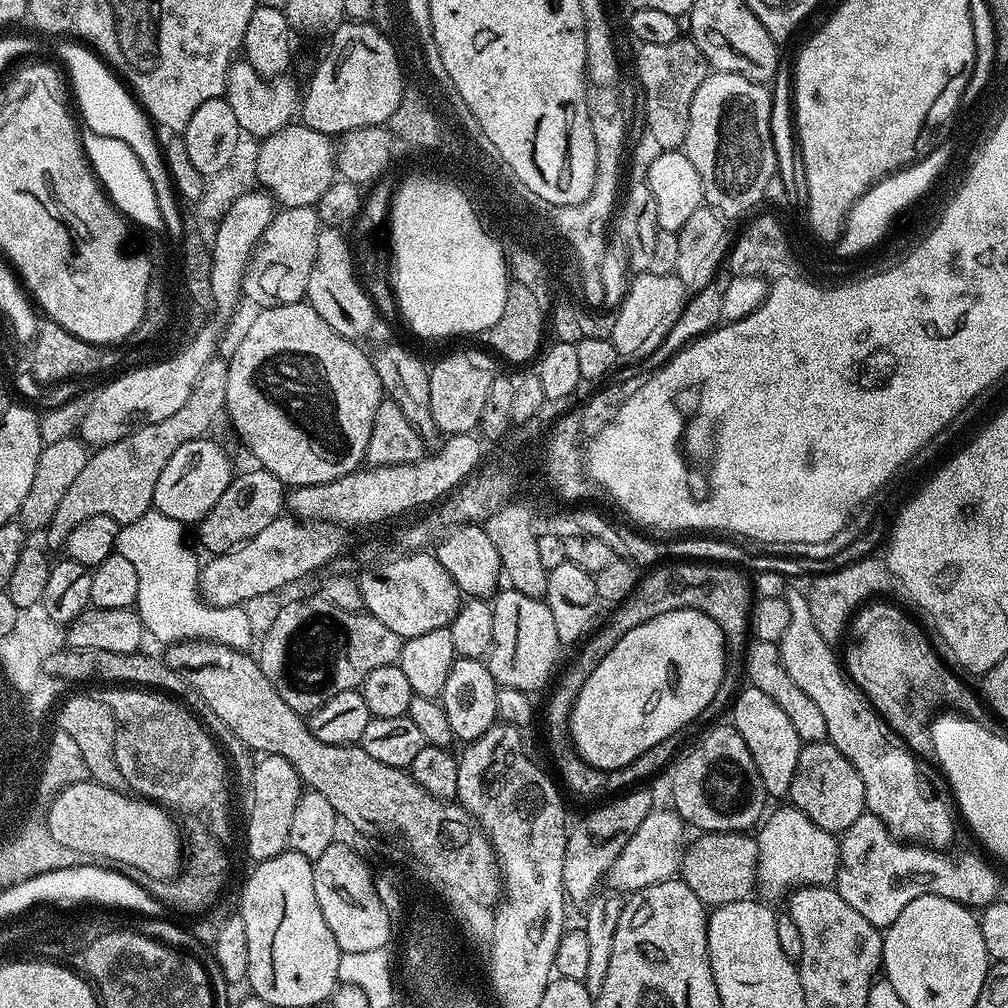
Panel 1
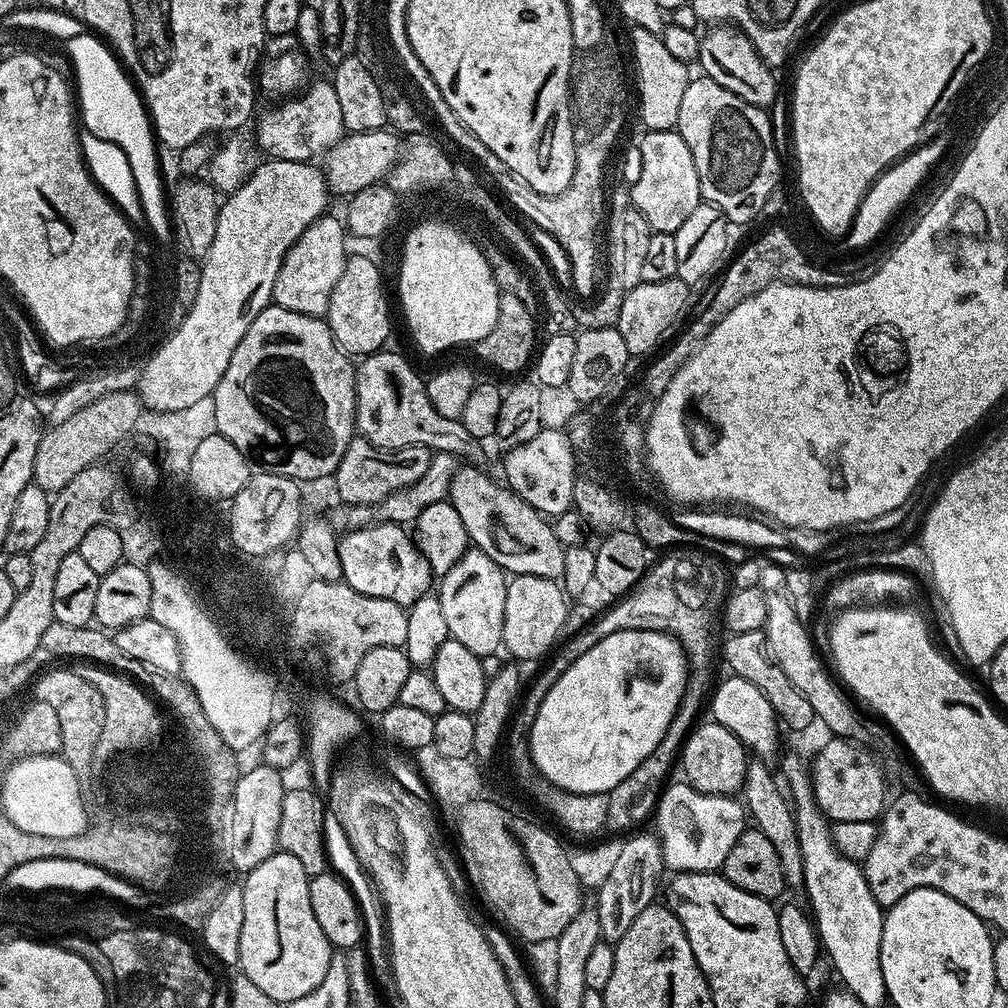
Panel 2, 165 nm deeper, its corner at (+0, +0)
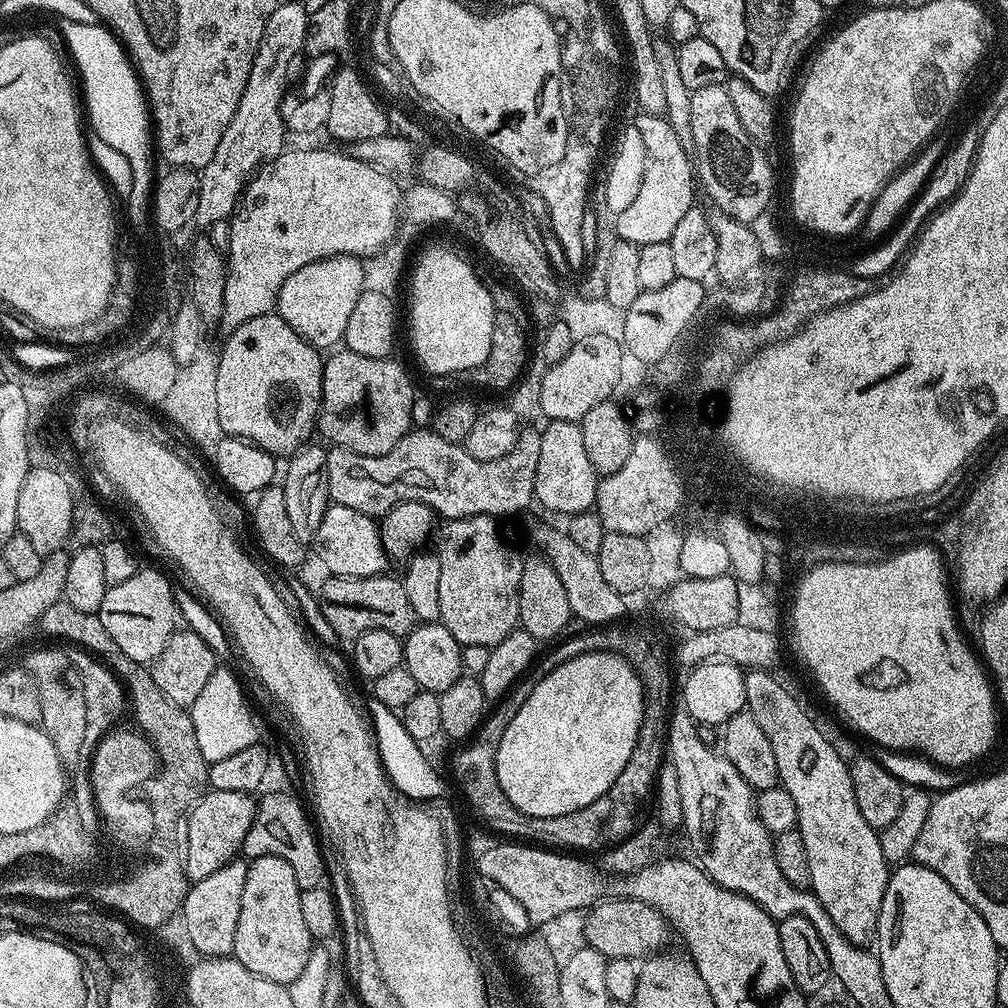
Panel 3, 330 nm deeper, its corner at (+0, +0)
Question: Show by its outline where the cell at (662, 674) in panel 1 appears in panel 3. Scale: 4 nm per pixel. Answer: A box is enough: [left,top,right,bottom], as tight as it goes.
[496,652,644,818]

